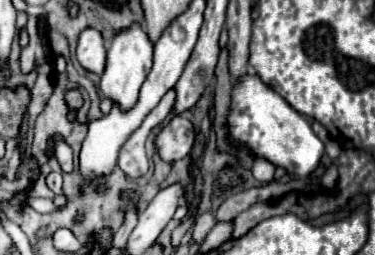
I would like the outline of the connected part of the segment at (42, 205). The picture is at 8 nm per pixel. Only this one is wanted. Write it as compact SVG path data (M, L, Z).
M28 197L28 205L32 205L34 209L38 209L42 213L54 213L54 211L60 209L60 207L52 205L52 199L32 199L32 197Z

